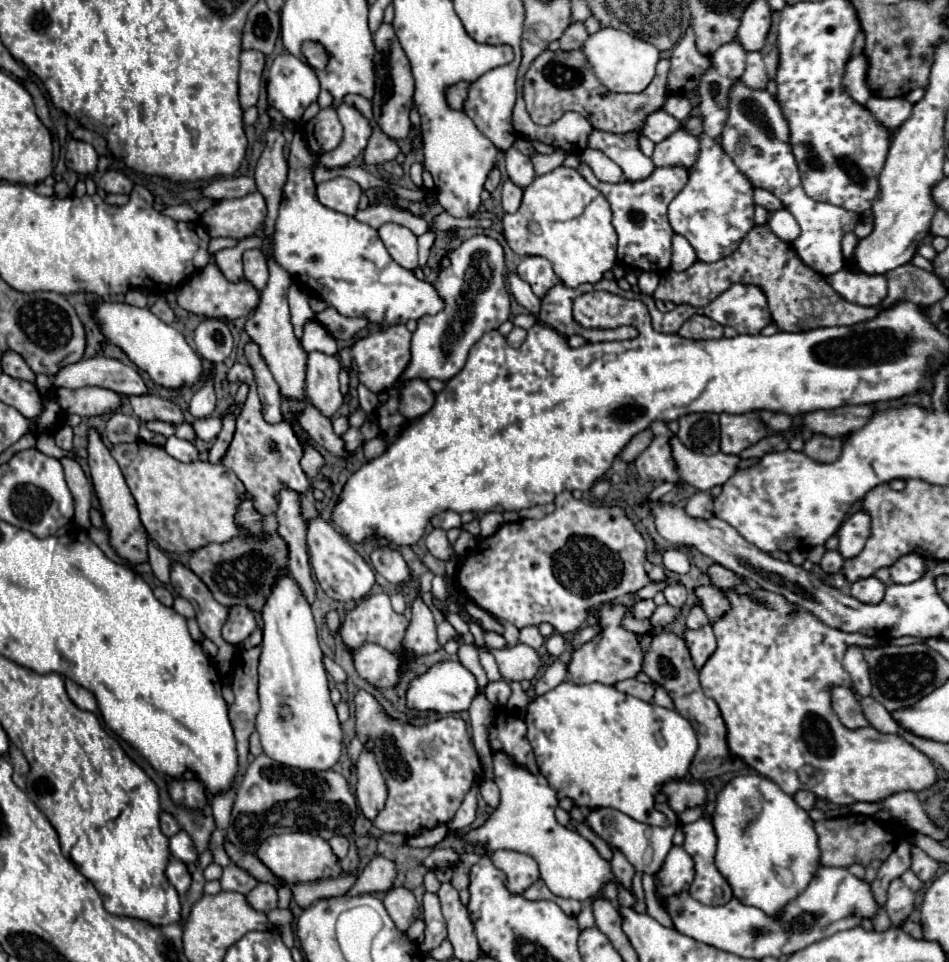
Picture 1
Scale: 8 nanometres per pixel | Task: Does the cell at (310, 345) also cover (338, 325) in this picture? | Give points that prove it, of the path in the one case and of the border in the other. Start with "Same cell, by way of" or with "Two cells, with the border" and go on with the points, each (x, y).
Two cells, with the border (315, 321), (322, 324), (337, 341)

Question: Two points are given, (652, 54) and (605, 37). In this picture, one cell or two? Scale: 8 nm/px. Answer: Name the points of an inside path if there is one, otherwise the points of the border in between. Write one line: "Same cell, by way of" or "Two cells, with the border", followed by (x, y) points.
Same cell, by way of (629, 51)

